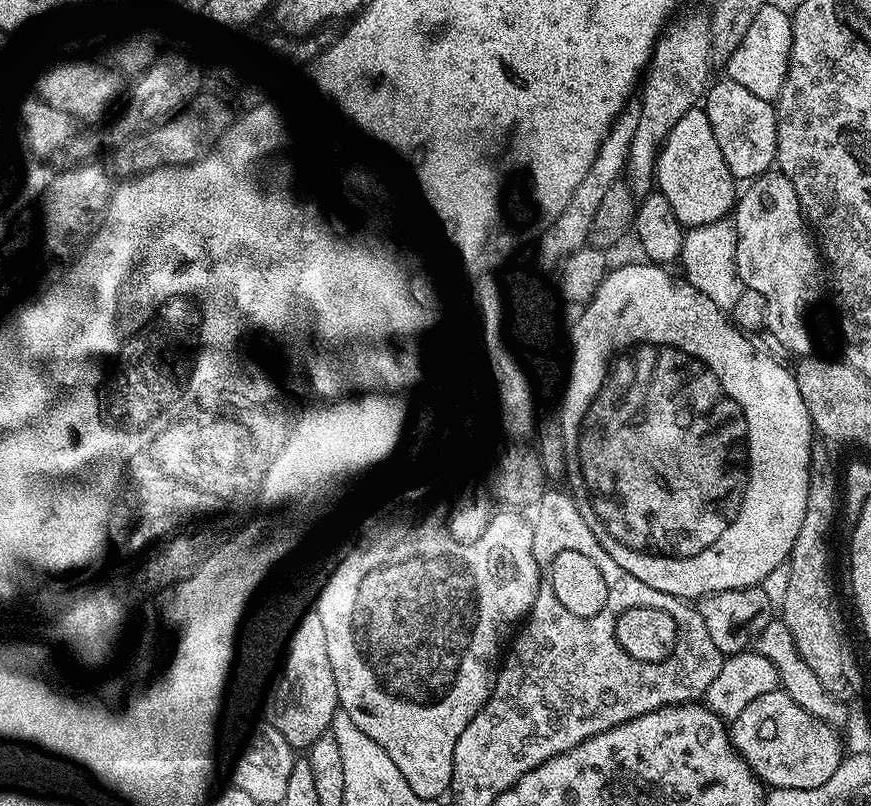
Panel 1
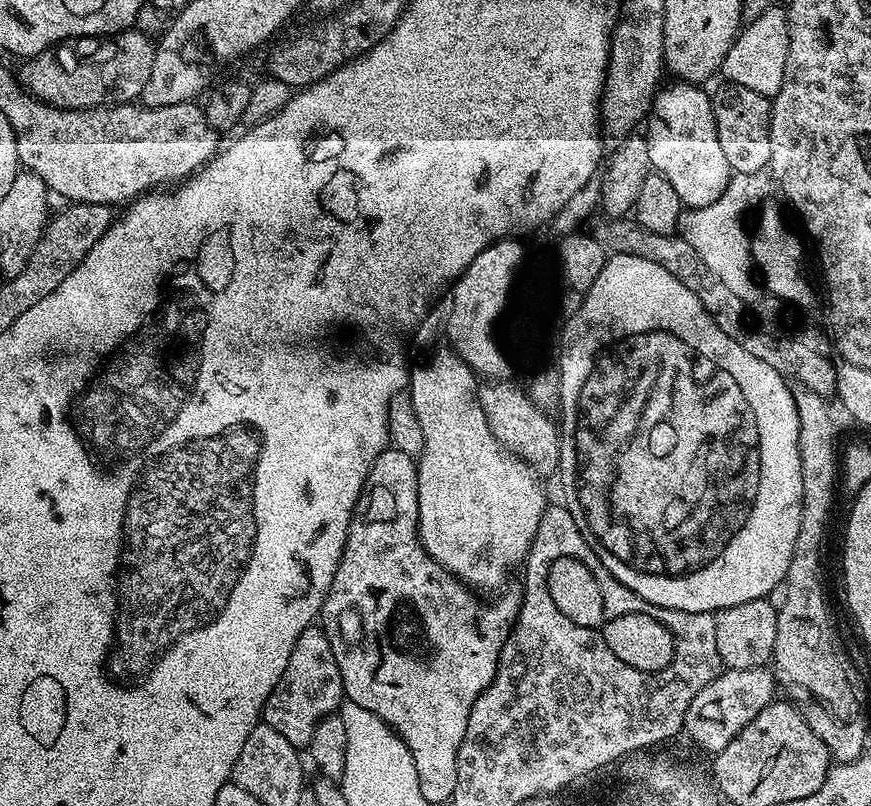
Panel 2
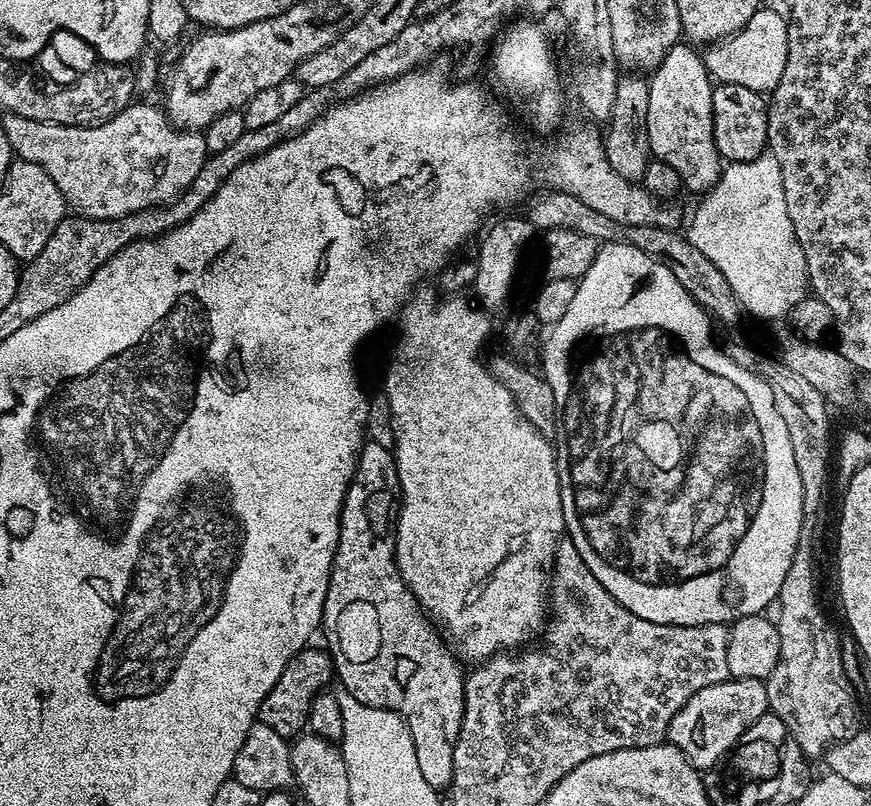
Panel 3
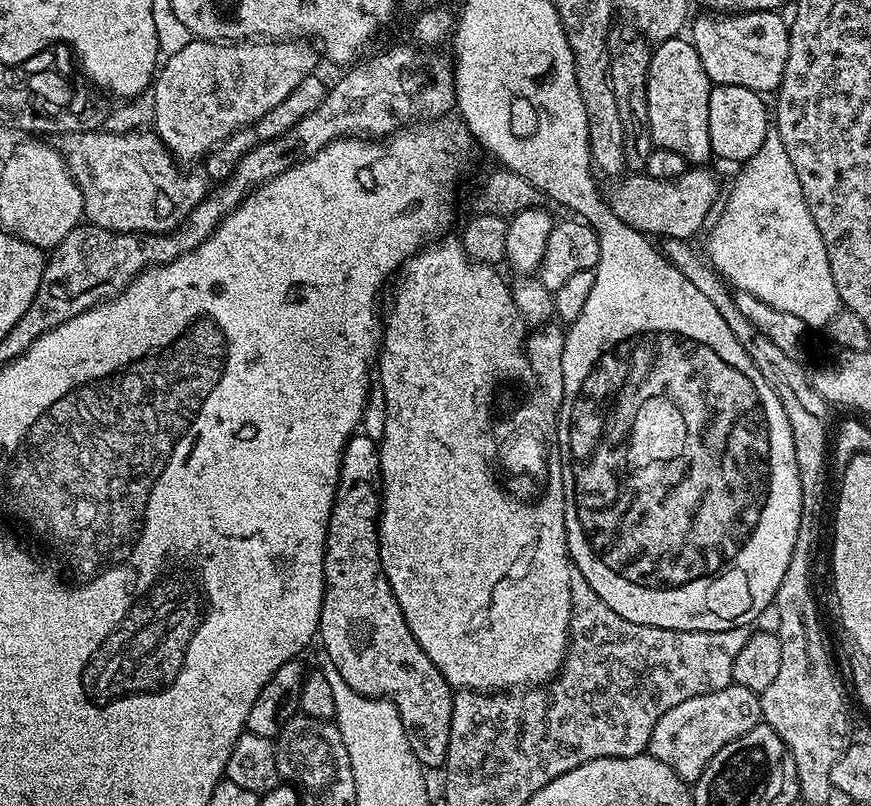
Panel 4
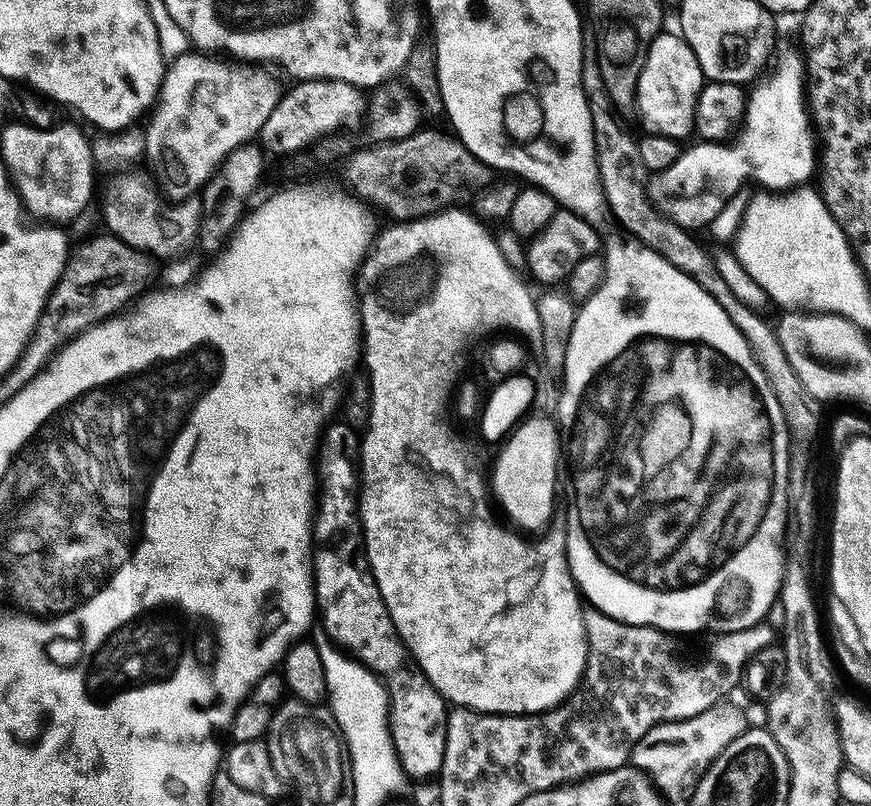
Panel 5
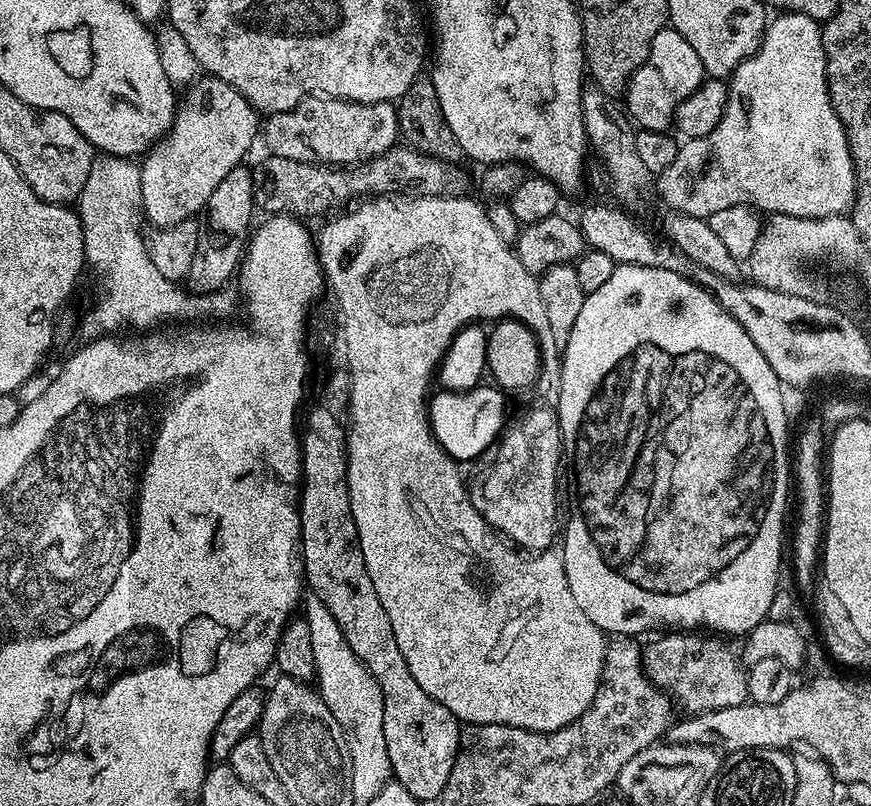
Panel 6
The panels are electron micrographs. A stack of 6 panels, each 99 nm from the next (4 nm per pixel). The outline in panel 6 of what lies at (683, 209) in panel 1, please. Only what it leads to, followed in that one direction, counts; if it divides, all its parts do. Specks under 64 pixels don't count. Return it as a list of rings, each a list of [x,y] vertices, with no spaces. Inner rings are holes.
[[[665,26],[654,38],[648,61],[632,75],[628,84],[628,112],[637,120],[640,128],[655,132],[671,129],[680,103],[694,94],[694,90],[698,90],[705,79],[702,58],[698,58],[694,46],[690,46],[690,42],[686,42],[686,38],[682,38],[675,28]]]

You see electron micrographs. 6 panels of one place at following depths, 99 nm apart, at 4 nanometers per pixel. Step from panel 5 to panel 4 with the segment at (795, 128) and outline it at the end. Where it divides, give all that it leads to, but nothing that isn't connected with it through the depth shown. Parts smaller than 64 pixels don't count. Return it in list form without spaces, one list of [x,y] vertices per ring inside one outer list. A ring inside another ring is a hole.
[[[692,166],[674,180],[656,180],[647,174],[625,175],[616,182],[621,184],[613,186],[608,200],[606,196],[607,207],[623,224],[649,237],[688,240],[699,230],[704,219],[705,222],[709,219],[717,203],[716,180],[707,172],[708,170],[704,166]],[[712,203],[714,203],[713,208]],[[708,211],[710,211],[709,216]]]

